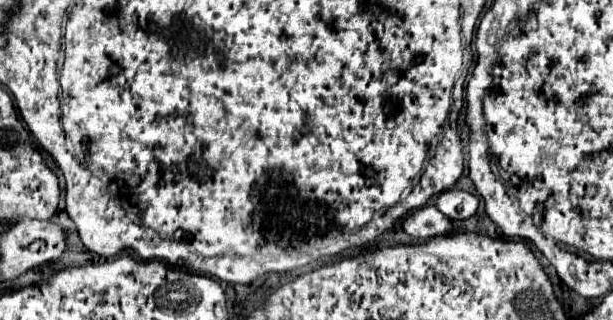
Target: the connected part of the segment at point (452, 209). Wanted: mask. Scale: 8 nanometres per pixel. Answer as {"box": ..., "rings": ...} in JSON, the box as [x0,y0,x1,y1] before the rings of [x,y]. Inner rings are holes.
{"box":[435,190,479,220],"rings":[[[447,190],[437,198],[435,206],[451,220],[467,220],[477,212],[479,198],[465,190]]]}

